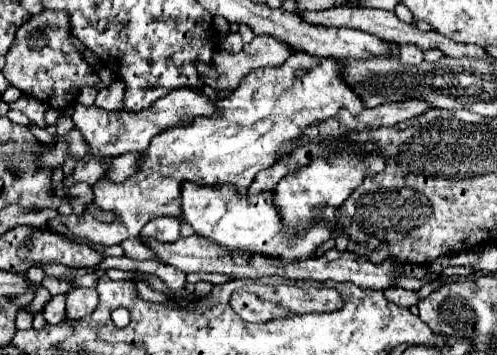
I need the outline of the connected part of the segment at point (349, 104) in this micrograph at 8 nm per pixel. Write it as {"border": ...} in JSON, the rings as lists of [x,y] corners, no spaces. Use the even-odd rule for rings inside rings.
{"border":[[[295,52],[287,64],[279,68],[259,68],[251,72],[239,88],[221,102],[221,116],[197,118],[183,128],[171,128],[155,136],[145,150],[143,168],[123,184],[93,184],[95,204],[103,210],[113,210],[121,218],[103,224],[93,222],[93,216],[63,216],[51,222],[51,230],[65,236],[89,238],[97,244],[121,244],[127,238],[137,238],[147,220],[155,216],[181,214],[181,182],[189,180],[201,186],[233,186],[239,196],[247,194],[257,172],[281,160],[281,146],[297,142],[309,126],[335,118],[343,108],[353,116],[365,110],[363,100],[345,82],[343,66],[333,58],[319,58],[307,52]]]}

